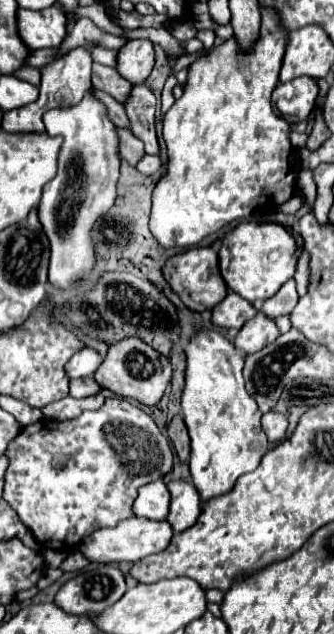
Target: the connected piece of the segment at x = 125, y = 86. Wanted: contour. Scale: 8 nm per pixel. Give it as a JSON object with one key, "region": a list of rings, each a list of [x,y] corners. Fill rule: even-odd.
{"region":[[[99,63],[93,65],[93,79],[91,81],[93,81],[95,89],[113,95],[113,99],[119,101],[121,105],[125,105],[125,99],[129,99],[129,91],[133,89],[133,85],[127,79],[123,79],[117,69],[103,67]]]}

